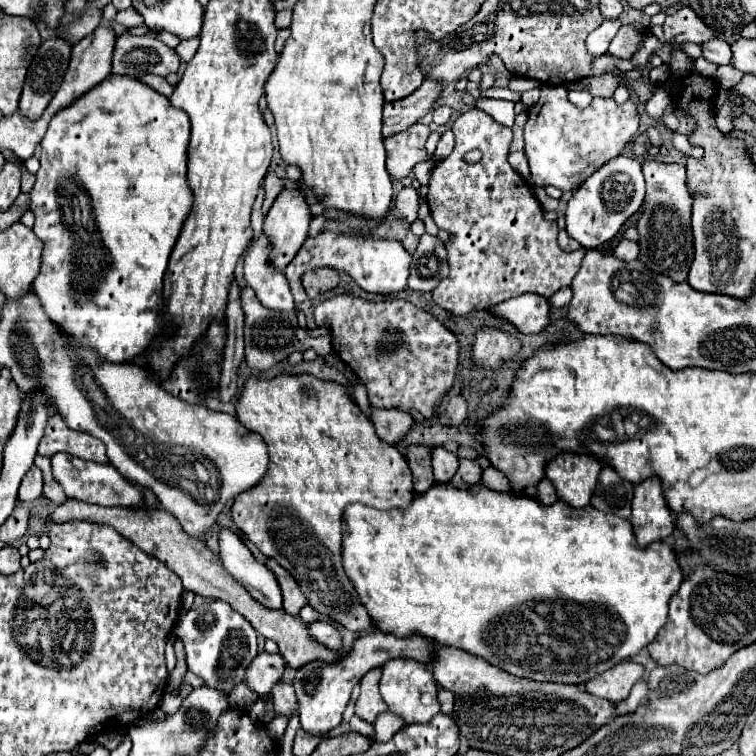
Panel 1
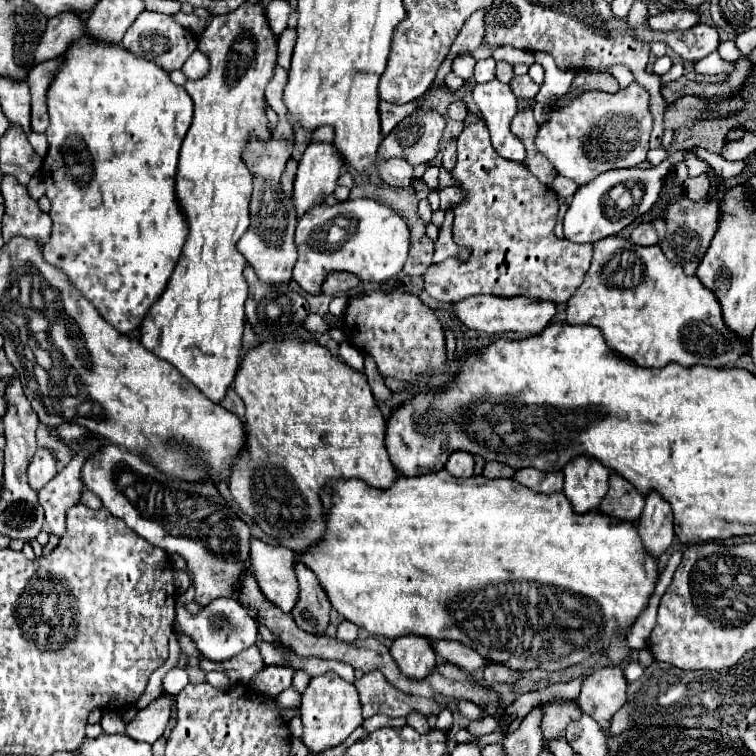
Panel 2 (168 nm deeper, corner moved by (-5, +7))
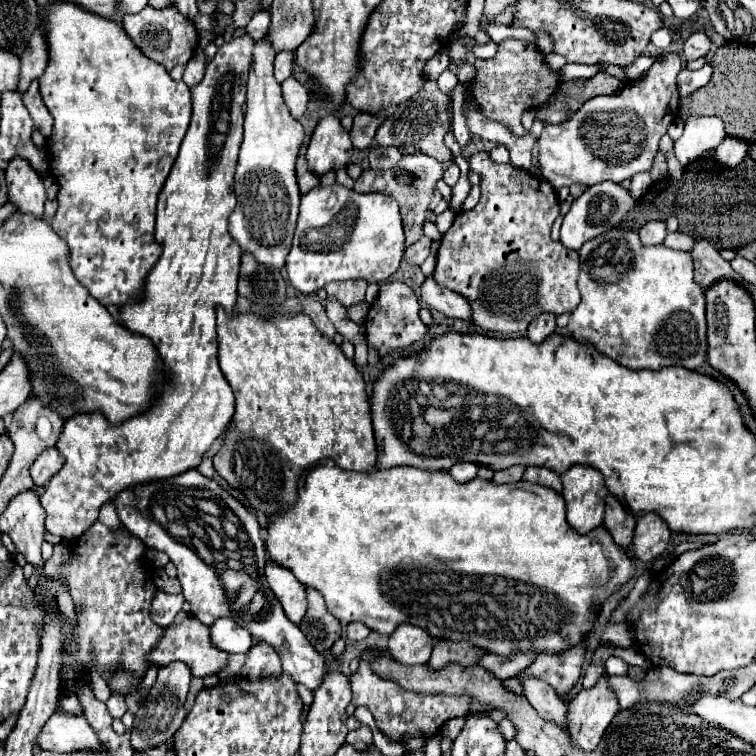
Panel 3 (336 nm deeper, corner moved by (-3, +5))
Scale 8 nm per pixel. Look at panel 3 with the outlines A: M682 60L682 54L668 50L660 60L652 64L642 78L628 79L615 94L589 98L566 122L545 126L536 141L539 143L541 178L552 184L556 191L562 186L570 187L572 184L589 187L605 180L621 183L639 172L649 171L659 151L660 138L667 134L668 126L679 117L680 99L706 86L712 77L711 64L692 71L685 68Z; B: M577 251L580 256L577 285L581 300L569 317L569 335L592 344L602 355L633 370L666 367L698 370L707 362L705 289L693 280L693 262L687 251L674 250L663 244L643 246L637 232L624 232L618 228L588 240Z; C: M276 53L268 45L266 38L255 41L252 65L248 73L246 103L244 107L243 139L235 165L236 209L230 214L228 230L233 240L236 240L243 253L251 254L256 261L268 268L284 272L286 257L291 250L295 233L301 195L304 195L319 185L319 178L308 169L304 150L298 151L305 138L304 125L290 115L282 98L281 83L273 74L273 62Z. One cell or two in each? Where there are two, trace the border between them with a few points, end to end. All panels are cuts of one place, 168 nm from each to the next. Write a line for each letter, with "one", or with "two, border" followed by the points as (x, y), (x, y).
A: two, border (684, 66), (676, 76), (677, 91), (681, 97)
B: one
C: two, border (298, 154), (294, 164), (294, 173), (297, 188), (301, 194)

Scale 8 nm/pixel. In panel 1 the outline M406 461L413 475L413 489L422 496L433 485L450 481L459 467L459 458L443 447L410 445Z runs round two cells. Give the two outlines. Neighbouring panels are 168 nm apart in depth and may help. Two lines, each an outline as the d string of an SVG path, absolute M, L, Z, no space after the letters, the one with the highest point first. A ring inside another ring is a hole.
M413 444L408 447L405 456L413 475L413 489L416 495L422 496L427 489L436 485L430 465L431 446Z
M433 446L431 450L430 465L436 484L448 484L456 474L460 459L441 446Z

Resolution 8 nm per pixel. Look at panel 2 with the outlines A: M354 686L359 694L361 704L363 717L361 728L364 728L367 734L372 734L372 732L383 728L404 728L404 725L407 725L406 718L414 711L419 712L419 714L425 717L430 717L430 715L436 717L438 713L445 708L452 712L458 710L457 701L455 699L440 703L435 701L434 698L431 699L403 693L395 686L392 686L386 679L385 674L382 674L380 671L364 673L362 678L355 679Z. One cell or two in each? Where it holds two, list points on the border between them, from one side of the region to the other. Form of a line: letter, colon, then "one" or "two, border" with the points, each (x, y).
A: two, border (405, 718), (402, 716), (391, 717), (385, 714), (375, 714), (363, 719)

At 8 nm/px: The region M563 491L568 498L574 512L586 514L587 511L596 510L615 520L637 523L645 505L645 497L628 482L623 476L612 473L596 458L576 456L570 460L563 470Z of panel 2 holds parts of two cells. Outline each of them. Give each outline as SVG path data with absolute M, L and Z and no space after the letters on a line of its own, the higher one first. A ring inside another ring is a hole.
M576 456L563 470L563 491L574 512L599 511L609 489L612 472L596 458Z
M612 473L609 489L602 499L599 512L615 520L637 523L645 505L645 497L623 476Z

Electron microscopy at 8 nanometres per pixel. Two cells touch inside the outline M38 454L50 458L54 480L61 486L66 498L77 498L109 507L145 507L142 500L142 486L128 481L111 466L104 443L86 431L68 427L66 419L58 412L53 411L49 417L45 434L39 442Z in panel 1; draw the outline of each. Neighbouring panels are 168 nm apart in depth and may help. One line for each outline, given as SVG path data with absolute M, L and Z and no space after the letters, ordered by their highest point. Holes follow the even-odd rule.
M52 412L41 438L38 454L51 458L55 453L69 453L97 464L110 464L105 445L86 431L77 431L67 426L66 419L58 412Z
M55 453L50 458L52 474L57 484L61 486L66 498L77 498L82 501L103 506L125 506L144 508L141 489L142 486L128 481L120 475L111 464L103 465L97 462L86 461L69 453Z

